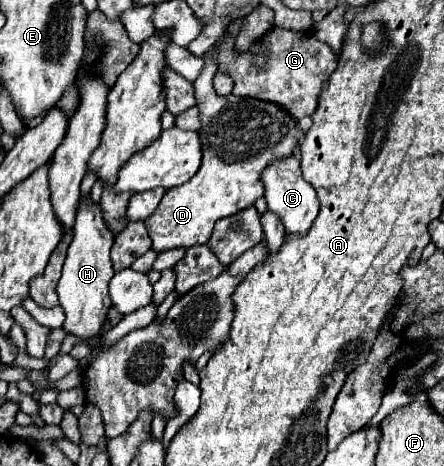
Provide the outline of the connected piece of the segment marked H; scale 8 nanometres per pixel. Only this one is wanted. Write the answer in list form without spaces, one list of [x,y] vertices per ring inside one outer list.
[[[89,197],[83,199],[77,211],[77,219],[73,225],[73,241],[67,251],[67,259],[63,265],[63,275],[57,283],[57,295],[59,295],[59,305],[65,311],[65,321],[63,329],[69,335],[75,335],[79,343],[71,349],[73,359],[83,359],[89,355],[91,347],[87,345],[89,339],[101,335],[101,327],[107,319],[107,311],[111,309],[111,297],[109,297],[109,279],[113,277],[113,267],[111,267],[111,245],[113,245],[113,235],[107,229],[99,205],[91,205]]]

